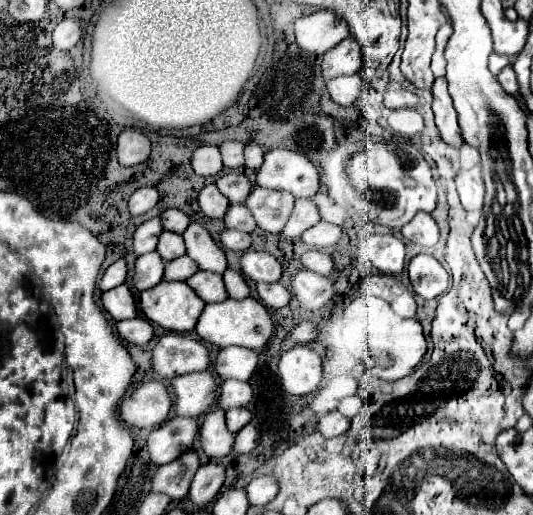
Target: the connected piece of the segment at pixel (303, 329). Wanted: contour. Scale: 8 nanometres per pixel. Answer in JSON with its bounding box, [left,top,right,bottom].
[291,322,319,344]

